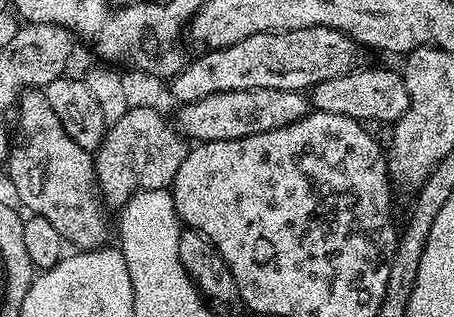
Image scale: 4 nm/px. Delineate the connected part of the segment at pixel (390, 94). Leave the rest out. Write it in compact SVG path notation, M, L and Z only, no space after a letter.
M359 67L353 73L340 75L336 79L324 79L324 83L314 86L309 90L308 100L319 113L332 115L348 115L352 119L363 123L370 121L399 121L408 111L408 87L402 82L401 72L390 69L366 69Z

